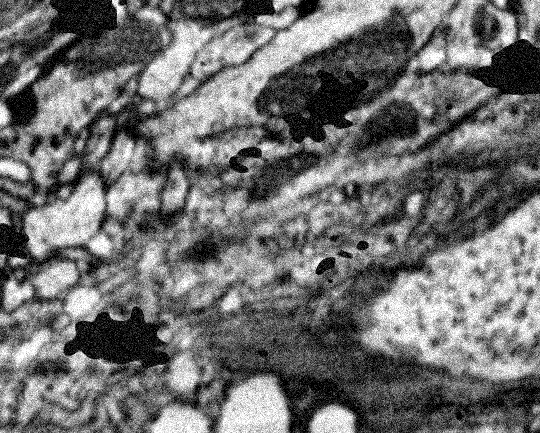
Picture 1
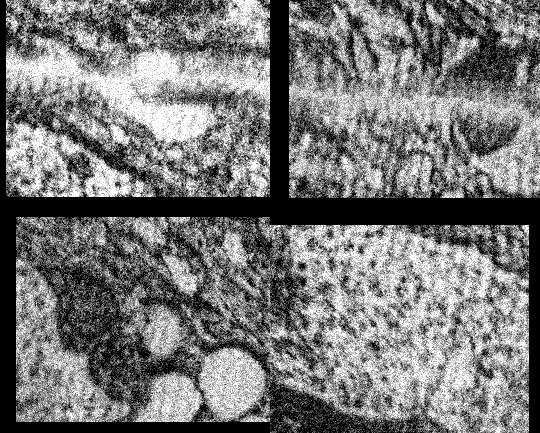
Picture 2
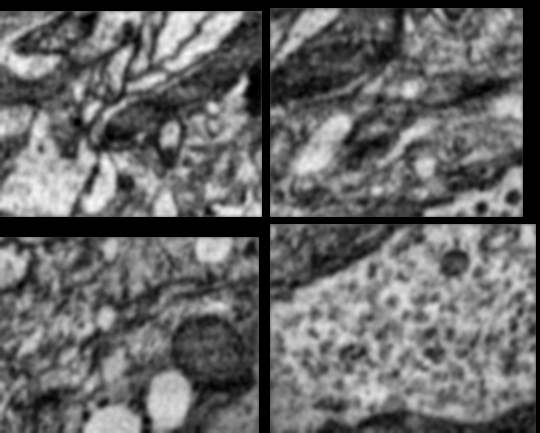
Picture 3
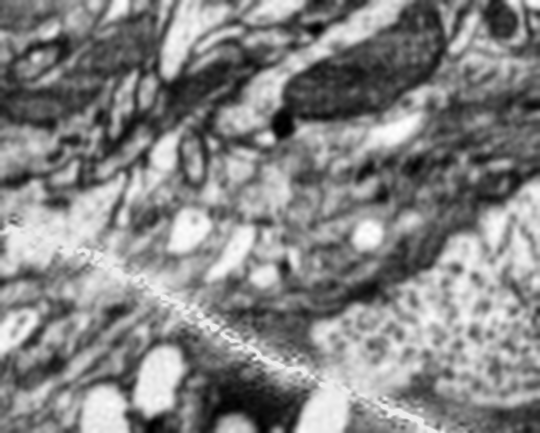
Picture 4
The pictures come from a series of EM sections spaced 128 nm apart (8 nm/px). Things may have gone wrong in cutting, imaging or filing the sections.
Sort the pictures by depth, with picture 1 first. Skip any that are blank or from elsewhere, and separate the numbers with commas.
1, 4, 3, 2

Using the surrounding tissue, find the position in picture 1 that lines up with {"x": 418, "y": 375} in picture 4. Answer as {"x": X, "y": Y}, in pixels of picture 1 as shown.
{"x": 396, "y": 370}

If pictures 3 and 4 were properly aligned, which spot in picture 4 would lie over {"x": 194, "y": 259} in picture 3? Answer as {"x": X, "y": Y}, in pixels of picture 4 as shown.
{"x": 225, "y": 243}

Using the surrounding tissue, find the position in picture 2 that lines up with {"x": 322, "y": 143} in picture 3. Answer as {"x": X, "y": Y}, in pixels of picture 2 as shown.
{"x": 212, "y": 112}

